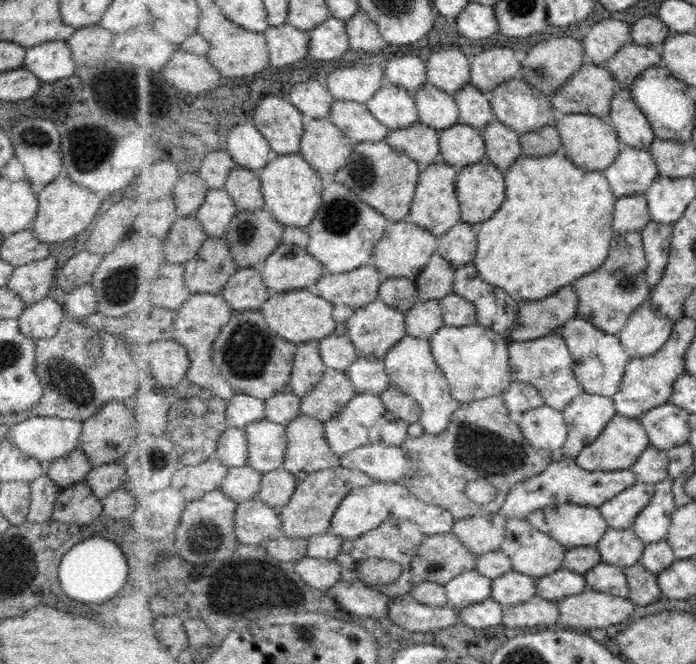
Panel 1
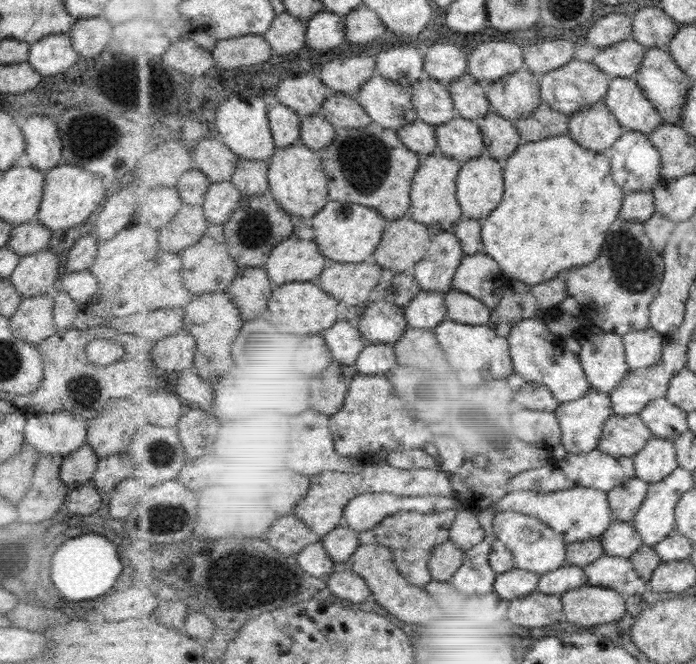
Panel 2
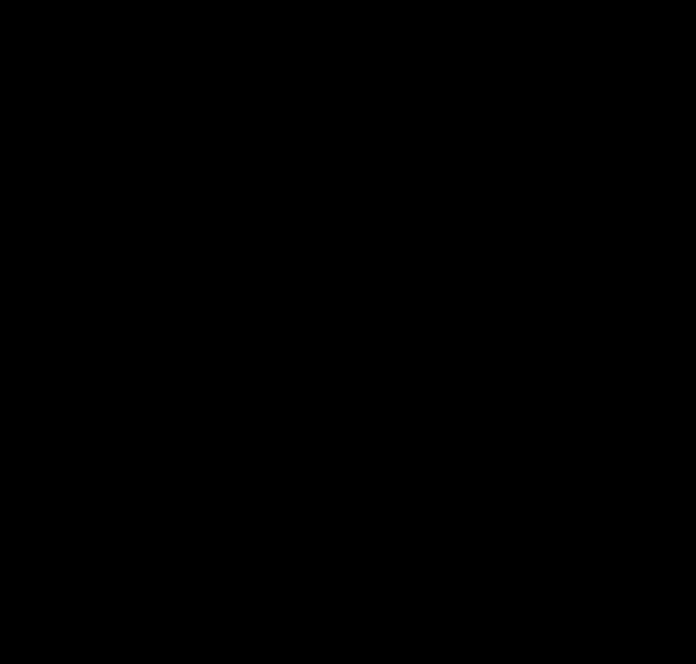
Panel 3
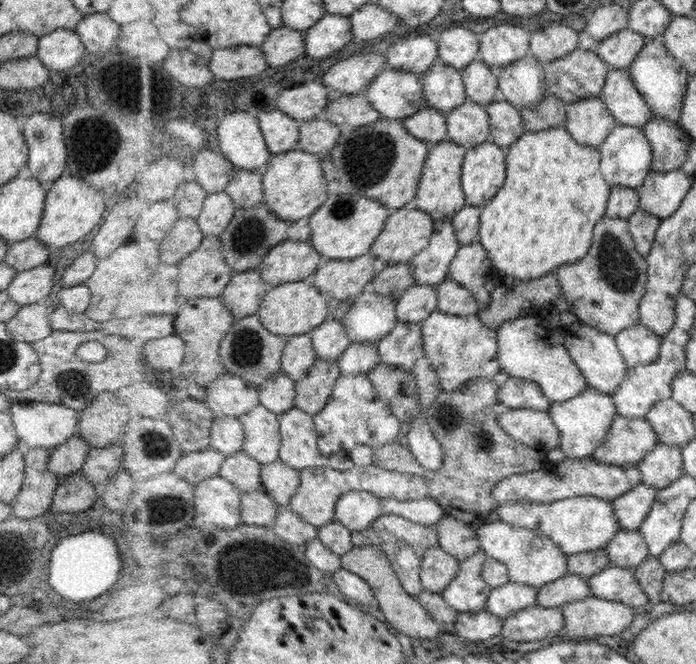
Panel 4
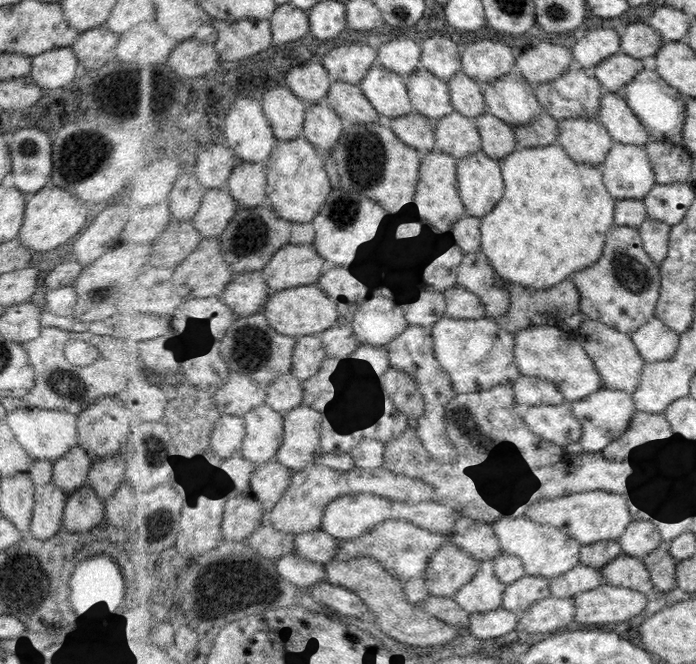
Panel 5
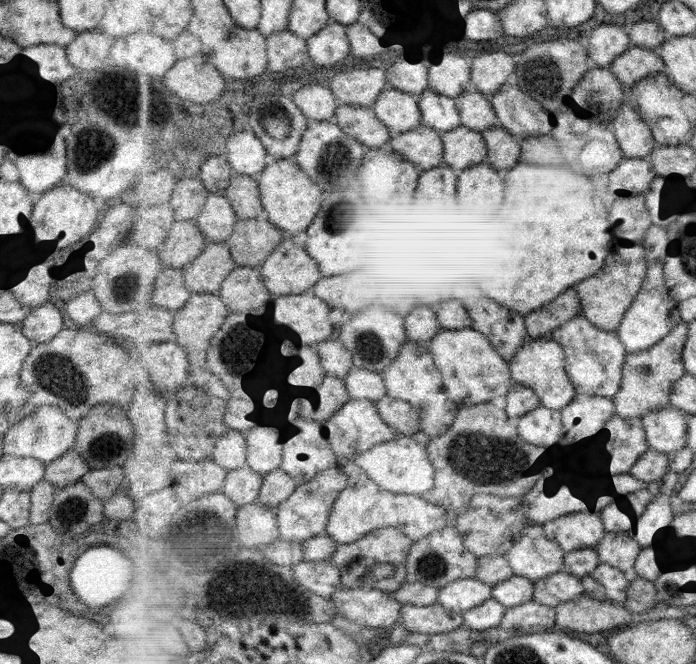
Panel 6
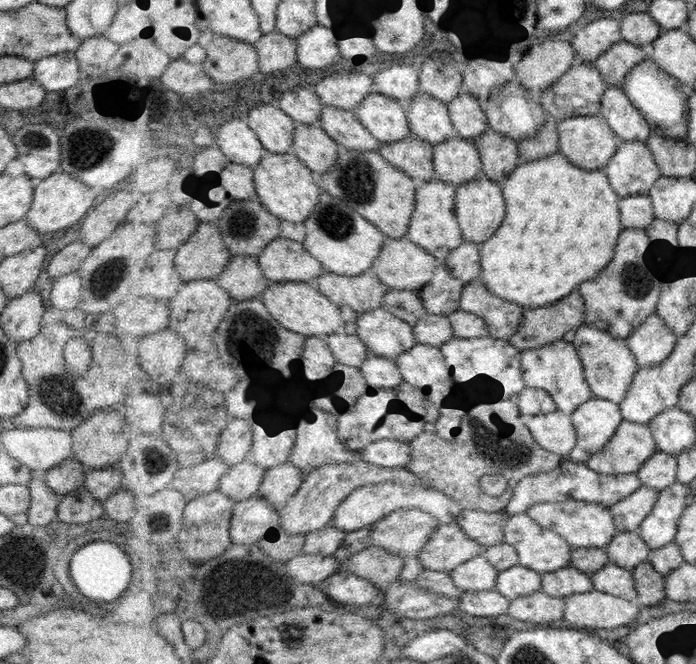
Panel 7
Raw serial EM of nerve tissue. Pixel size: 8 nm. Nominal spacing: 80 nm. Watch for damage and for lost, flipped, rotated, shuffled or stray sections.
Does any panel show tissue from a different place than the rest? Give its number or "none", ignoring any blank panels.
none

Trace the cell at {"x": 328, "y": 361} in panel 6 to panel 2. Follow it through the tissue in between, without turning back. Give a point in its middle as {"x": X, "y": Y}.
{"x": 346, "y": 343}

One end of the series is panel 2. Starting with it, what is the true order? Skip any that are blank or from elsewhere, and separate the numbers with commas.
2, 4, 5, 7, 1, 6

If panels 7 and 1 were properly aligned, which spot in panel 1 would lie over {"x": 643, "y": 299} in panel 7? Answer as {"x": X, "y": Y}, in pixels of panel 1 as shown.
{"x": 634, "y": 296}

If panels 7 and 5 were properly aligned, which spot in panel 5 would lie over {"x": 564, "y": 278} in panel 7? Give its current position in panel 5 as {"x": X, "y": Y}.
{"x": 559, "y": 268}

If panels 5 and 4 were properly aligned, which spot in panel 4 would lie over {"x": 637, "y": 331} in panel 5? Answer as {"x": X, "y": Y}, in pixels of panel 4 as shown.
{"x": 619, "y": 332}

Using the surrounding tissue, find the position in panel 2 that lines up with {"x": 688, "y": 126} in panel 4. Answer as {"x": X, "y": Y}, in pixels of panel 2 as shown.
{"x": 695, "y": 135}

